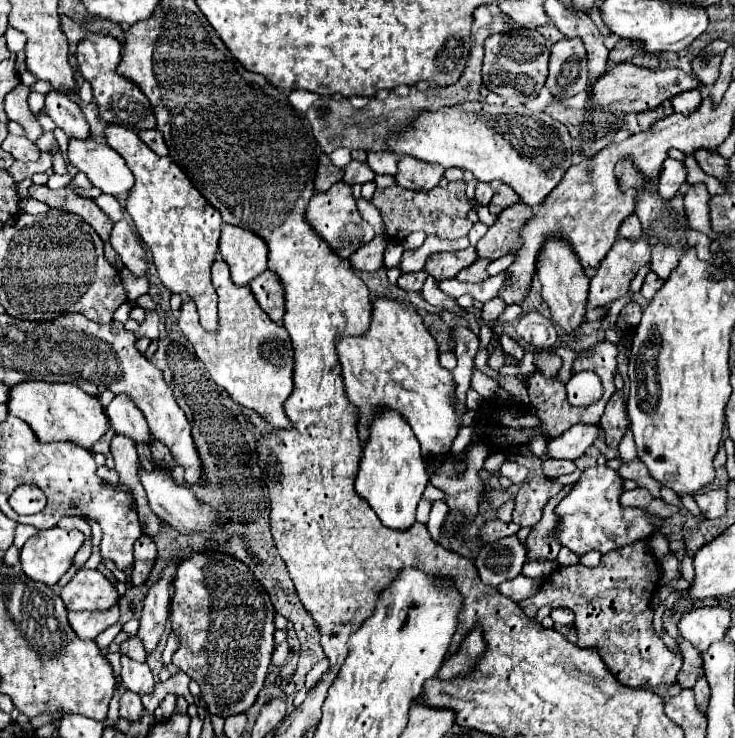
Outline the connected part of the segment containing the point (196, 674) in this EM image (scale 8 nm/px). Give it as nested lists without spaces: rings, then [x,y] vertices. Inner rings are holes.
[[[198,550],[186,558],[174,578],[170,628],[180,648],[172,664],[200,684],[212,714],[240,714],[256,702],[274,650],[276,610],[252,570],[218,550]]]

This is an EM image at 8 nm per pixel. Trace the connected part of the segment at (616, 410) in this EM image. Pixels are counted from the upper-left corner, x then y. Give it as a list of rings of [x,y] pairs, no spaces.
[[[616,390],[612,394],[612,398],[608,400],[606,410],[600,418],[600,426],[604,430],[606,444],[610,448],[616,448],[618,442],[622,440],[624,432],[626,432],[626,426],[628,426],[626,412],[624,412],[624,394],[622,394],[622,390]]]

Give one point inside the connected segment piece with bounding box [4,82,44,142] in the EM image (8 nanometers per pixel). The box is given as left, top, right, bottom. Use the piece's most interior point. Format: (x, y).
(17, 108)

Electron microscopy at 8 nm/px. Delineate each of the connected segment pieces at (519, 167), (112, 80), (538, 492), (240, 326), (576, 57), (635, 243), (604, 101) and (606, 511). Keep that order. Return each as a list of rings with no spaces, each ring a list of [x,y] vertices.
[[[464,100],[462,104],[444,106],[436,112],[420,112],[418,118],[408,126],[406,130],[394,132],[386,140],[388,150],[396,152],[398,156],[414,156],[422,162],[438,164],[444,170],[446,168],[462,168],[474,174],[480,182],[494,182],[500,180],[516,190],[520,194],[522,202],[534,206],[544,202],[550,190],[560,182],[560,178],[566,174],[566,170],[572,166],[572,138],[568,134],[568,128],[554,120],[552,116],[544,112],[530,110],[528,106],[506,106],[506,104],[488,104],[488,102],[472,102]]]
[[[86,32],[86,38],[80,40],[78,48],[76,48],[76,68],[80,70],[82,78],[90,82],[92,92],[94,92],[94,102],[98,104],[100,116],[108,124],[116,124],[116,126],[130,128],[130,130],[154,128],[156,118],[152,114],[150,102],[144,98],[144,94],[140,92],[138,86],[134,86],[126,78],[120,78],[120,74],[116,72],[120,58],[122,58],[122,44],[114,36],[108,36],[108,34]]]
[[[534,476],[532,480],[524,482],[514,498],[514,512],[512,512],[512,522],[518,526],[536,526],[538,520],[542,518],[542,508],[544,504],[560,492],[560,484],[546,476]]]
[[[224,260],[214,262],[212,284],[220,298],[220,330],[206,332],[198,320],[194,302],[186,300],[178,318],[182,332],[194,344],[196,356],[204,362],[212,380],[222,386],[234,402],[258,412],[276,430],[292,428],[292,422],[284,412],[284,402],[294,390],[294,348],[288,332],[268,318],[248,286],[234,286]]]
[[[564,38],[550,48],[550,74],[546,88],[560,96],[570,98],[588,86],[588,58],[580,38]]]
[[[618,238],[608,256],[600,262],[598,272],[590,280],[588,306],[610,306],[614,300],[628,292],[632,278],[650,258],[648,238],[626,240]]]
[[[620,62],[620,64],[610,66],[586,90],[586,94],[588,94],[586,110],[606,112],[606,114],[614,114],[618,118],[626,116],[626,114],[640,114],[640,112],[646,112],[646,110],[660,106],[664,100],[670,100],[672,96],[680,94],[682,90],[692,90],[692,88],[700,88],[700,82],[696,82],[696,78],[692,78],[690,74],[686,74],[678,68],[650,70],[650,68],[636,66],[632,62]]]
[[[594,466],[582,472],[580,480],[574,484],[570,494],[556,506],[556,514],[560,516],[558,538],[560,542],[582,556],[584,552],[598,550],[608,554],[612,550],[620,550],[624,546],[636,544],[642,538],[648,538],[656,532],[656,524],[652,522],[656,516],[642,510],[642,508],[624,508],[620,504],[620,494],[624,478],[612,470],[610,466]]]

